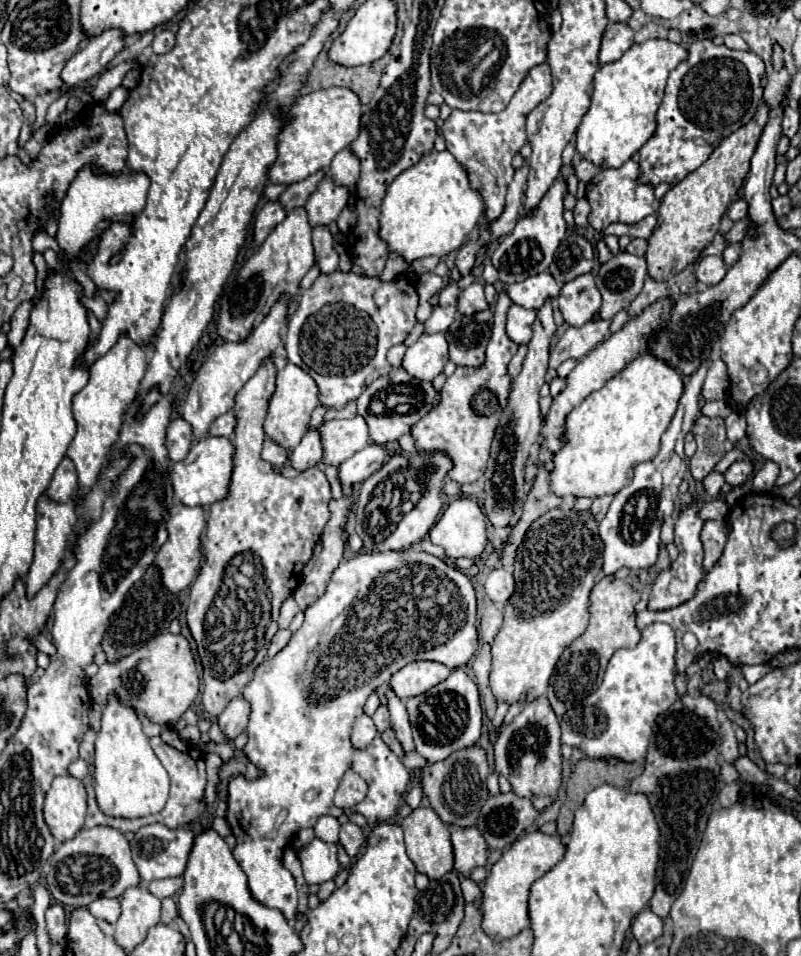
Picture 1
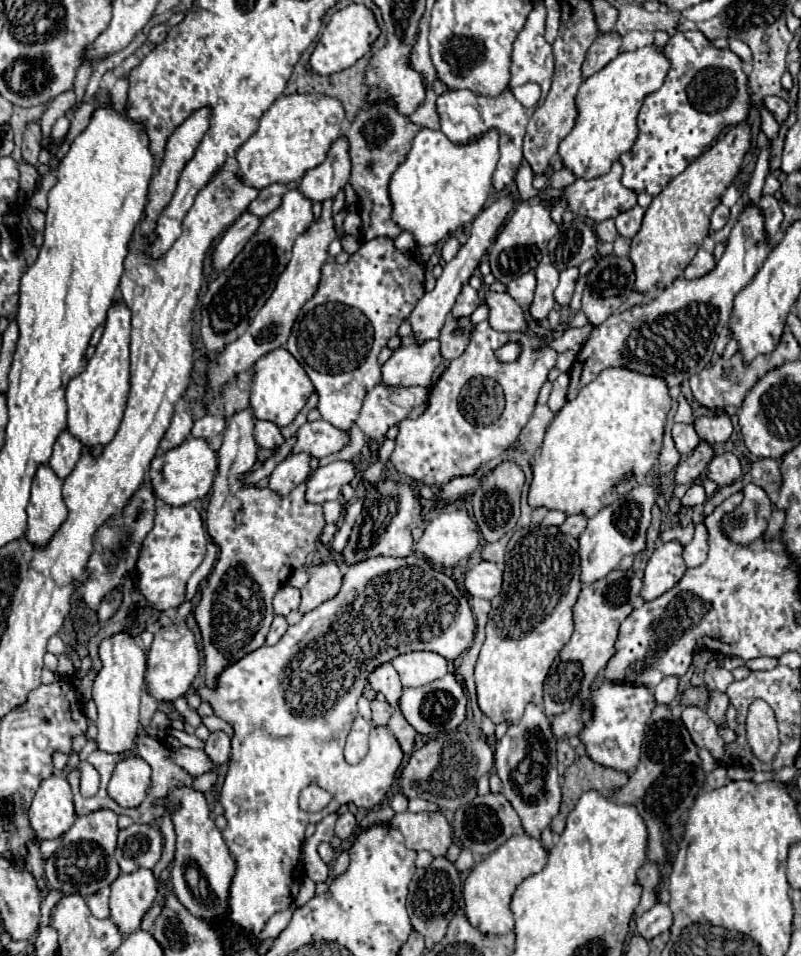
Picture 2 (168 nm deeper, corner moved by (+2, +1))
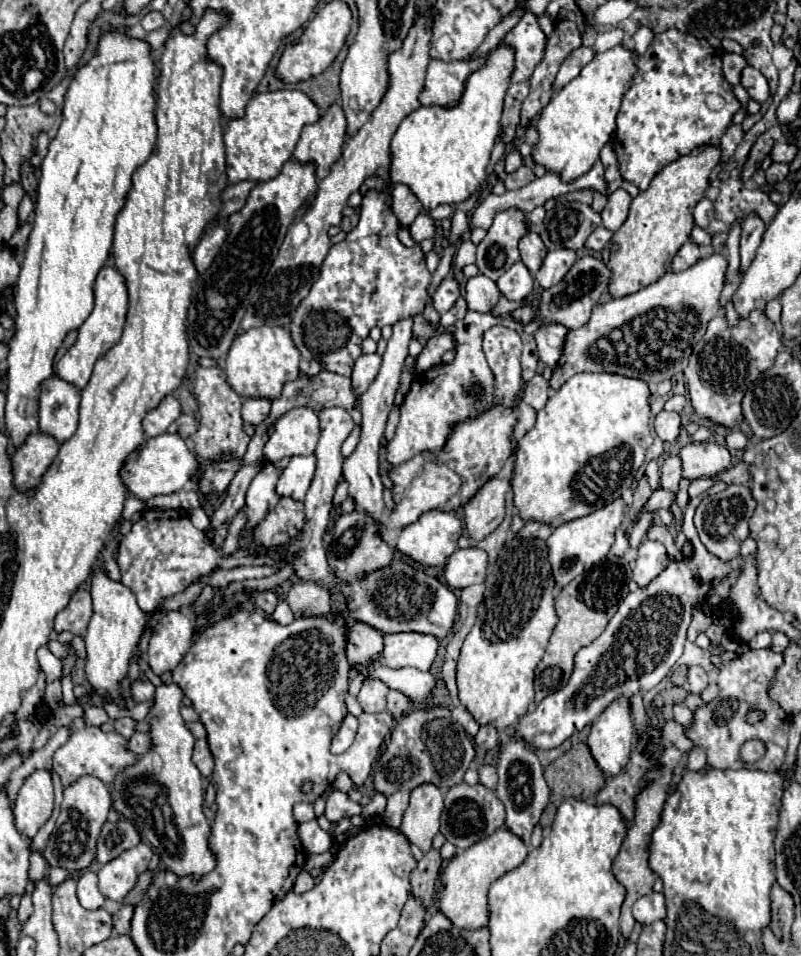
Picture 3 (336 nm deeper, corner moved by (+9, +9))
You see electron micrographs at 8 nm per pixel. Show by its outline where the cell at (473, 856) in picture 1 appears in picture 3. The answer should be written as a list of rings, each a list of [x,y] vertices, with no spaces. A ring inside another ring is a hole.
[[[397,791],[393,795],[387,797],[387,807],[385,807],[385,815],[383,815],[383,823],[387,827],[399,829],[399,815],[405,813],[409,805],[409,793],[407,791]]]

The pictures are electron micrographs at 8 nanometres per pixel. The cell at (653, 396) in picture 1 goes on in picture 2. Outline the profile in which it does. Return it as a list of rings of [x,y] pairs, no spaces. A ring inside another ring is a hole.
[[[612,367],[602,371],[602,375],[588,383],[576,399],[566,401],[548,427],[544,443],[532,463],[534,479],[530,485],[528,503],[532,507],[560,509],[568,515],[586,511],[586,517],[594,517],[602,507],[618,499],[618,495],[624,495],[638,483],[644,483],[648,471],[658,463],[670,405],[670,387],[662,377],[644,375],[628,367]]]

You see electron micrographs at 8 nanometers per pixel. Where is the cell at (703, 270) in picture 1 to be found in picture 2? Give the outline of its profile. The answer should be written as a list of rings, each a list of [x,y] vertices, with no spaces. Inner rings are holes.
[[[698,249],[696,257],[694,257],[694,259],[690,261],[690,265],[686,267],[684,277],[686,277],[686,279],[698,279],[698,277],[710,273],[714,267],[716,267],[714,255],[708,253],[708,251],[704,251],[704,249]]]

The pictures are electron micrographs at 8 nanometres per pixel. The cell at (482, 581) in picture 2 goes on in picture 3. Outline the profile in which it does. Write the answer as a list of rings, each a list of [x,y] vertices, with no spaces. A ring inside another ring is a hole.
[[[477,547],[455,549],[445,565],[445,581],[451,589],[465,589],[485,581],[487,553]]]

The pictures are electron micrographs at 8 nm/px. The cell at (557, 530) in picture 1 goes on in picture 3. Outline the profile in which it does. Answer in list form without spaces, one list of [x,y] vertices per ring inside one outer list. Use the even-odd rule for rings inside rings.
[[[517,537],[507,541],[493,573],[485,579],[485,599],[477,609],[475,627],[465,637],[457,661],[459,701],[481,727],[493,725],[503,733],[505,727],[517,723],[527,713],[533,701],[535,667],[557,623],[553,589],[555,581],[547,563],[545,541]]]

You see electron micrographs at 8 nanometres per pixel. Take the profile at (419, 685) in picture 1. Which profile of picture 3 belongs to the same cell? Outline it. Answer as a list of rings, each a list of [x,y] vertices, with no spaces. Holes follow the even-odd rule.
[[[389,633],[383,635],[385,647],[381,653],[381,663],[387,667],[415,667],[419,671],[429,671],[437,655],[439,641],[427,633]]]

